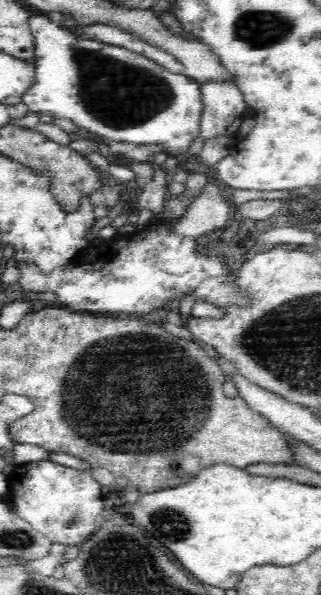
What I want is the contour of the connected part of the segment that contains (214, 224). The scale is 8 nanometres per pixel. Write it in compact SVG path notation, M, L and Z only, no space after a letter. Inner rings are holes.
M207 182L203 187L203 193L195 199L185 219L176 225L176 232L199 237L229 225L234 207L227 202L221 192L222 186Z

